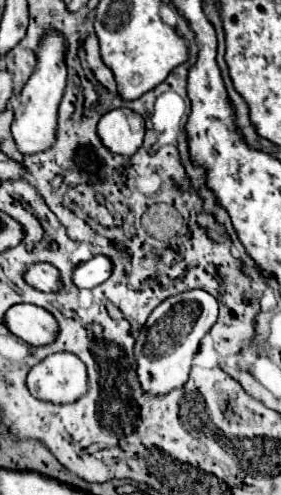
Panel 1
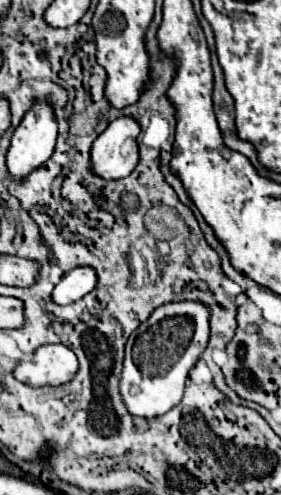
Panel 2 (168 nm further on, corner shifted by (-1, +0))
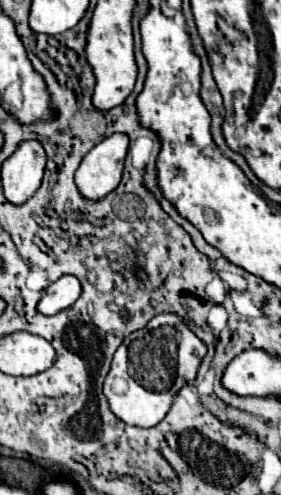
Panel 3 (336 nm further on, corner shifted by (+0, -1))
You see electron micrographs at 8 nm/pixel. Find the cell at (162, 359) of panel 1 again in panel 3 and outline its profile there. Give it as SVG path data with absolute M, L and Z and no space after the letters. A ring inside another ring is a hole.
M171 312L153 316L145 328L129 334L123 340L113 358L111 370L103 384L111 412L131 426L157 426L169 412L173 398L181 390L181 386L195 380L205 352L207 346L203 344L203 340L199 340L189 330L181 316Z

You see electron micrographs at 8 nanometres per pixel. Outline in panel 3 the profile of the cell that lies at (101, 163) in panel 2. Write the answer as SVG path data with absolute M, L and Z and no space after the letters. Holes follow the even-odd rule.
M119 132L107 136L85 154L75 172L75 184L85 198L99 200L119 186L127 148L129 136Z

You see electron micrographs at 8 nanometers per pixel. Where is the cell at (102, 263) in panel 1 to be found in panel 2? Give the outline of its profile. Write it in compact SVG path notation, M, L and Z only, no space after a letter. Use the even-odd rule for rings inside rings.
M76 267L66 273L52 291L52 301L58 305L68 305L84 295L88 295L96 285L96 271L92 267Z

